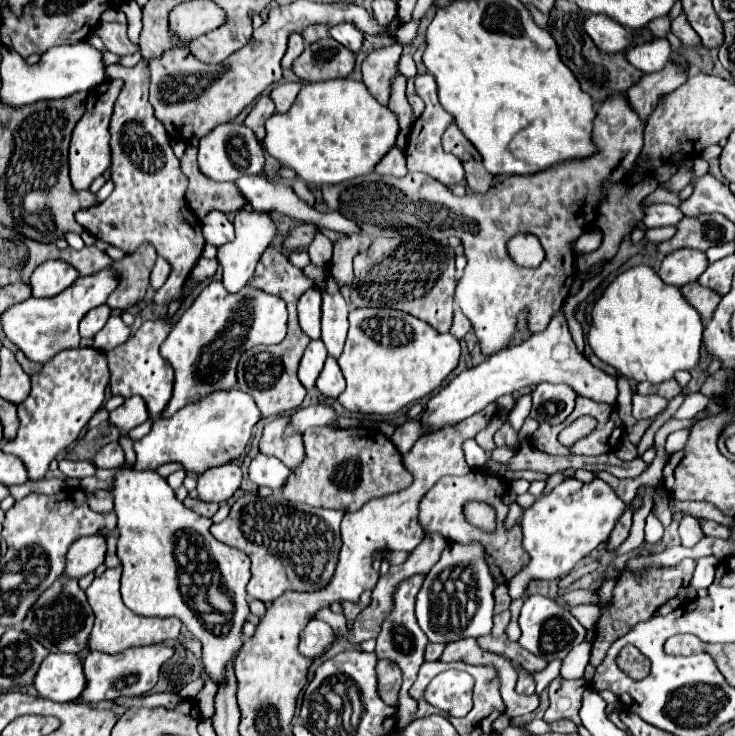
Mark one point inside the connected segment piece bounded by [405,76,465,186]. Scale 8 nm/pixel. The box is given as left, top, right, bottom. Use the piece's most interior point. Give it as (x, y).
(424, 152)

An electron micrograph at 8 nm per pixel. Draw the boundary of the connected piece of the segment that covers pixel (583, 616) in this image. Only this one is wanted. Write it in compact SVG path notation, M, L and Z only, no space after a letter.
M585 604L585 606L569 606L569 612L573 616L577 616L577 620L585 626L585 628L593 628L597 624L597 620L601 618L601 608L593 606L593 604Z

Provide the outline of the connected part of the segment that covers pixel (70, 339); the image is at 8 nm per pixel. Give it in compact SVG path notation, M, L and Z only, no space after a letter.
M105 268L91 276L79 276L67 290L57 294L55 300L25 300L15 304L1 316L3 330L11 342L15 342L29 360L33 362L47 362L61 350L71 350L79 346L79 322L81 318L107 302L111 292L117 288L119 276L113 268Z

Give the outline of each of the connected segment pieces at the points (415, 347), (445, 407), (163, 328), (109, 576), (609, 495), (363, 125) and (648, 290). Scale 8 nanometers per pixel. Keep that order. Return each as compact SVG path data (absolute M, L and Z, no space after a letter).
M355 308L349 312L349 334L345 350L339 358L339 366L345 374L347 388L337 398L347 410L361 414L393 414L403 406L431 394L437 390L443 380L457 368L461 358L461 346L455 336L441 334L427 322L389 308Z
M563 312L553 316L551 324L547 330L529 336L525 342L517 346L509 346L485 362L481 362L475 368L469 368L455 376L445 388L441 388L435 396L431 396L427 410L421 414L421 424L425 426L425 434L439 432L445 426L453 426L463 422L465 418L481 412L487 404L495 402L497 398L505 394L515 394L515 392L527 392L533 390L541 382L563 382L571 386L579 396L597 400L597 402L607 402L615 404L617 400L617 382L613 376L597 370L575 346Z
M169 320L145 322L125 344L113 348L113 352L107 352L113 396L141 396L147 404L151 420L157 420L161 416L173 394L173 366L159 354L159 346L167 338L169 330Z
M121 565L115 568L107 568L105 574L97 576L91 586L85 590L89 606L95 614L95 624L87 640L89 650L99 650L107 654L117 654L121 650L133 648L133 646L149 646L149 644L161 644L167 640L177 640L181 634L181 622L173 618L143 618L133 612L129 612L121 600L120 580L122 575Z
M597 476L591 482L581 482L573 477L565 478L549 494L539 496L525 510L521 520L523 550L531 556L531 562L525 572L521 572L511 584L508 584L512 600L522 597L531 578L553 580L573 570L573 566L581 558L585 558L591 550L595 550L601 542L609 538L609 532L623 516L625 506L627 504Z
M335 78L315 84L303 84L297 100L285 114L273 114L267 124L267 136L263 138L265 150L287 168L293 168L301 180L307 184L339 184L363 174L369 174L375 164L387 154L387 150L395 144L399 134L397 114L387 106L379 104L363 82L351 78Z
M633 266L619 274L595 300L587 342L593 352L621 376L661 384L679 370L693 370L701 358L703 324L677 286L665 284L649 266Z

